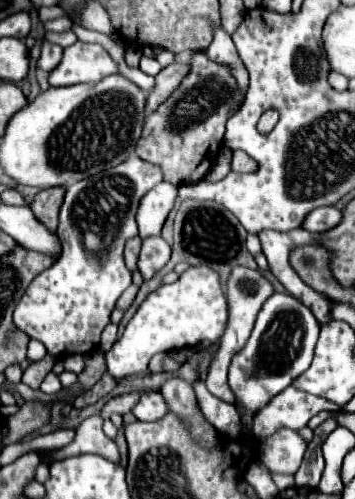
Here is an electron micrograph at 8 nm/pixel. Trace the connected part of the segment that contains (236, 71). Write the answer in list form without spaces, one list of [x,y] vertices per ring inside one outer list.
[[[219,26],[215,30],[215,38],[211,42],[211,46],[205,50],[205,54],[217,62],[217,64],[223,64],[231,70],[233,78],[237,80],[237,86],[239,86],[239,92],[245,94],[247,92],[247,84],[249,84],[249,78],[247,78],[247,70],[241,62],[241,58],[237,58],[237,50],[233,46],[233,40],[231,36]]]

